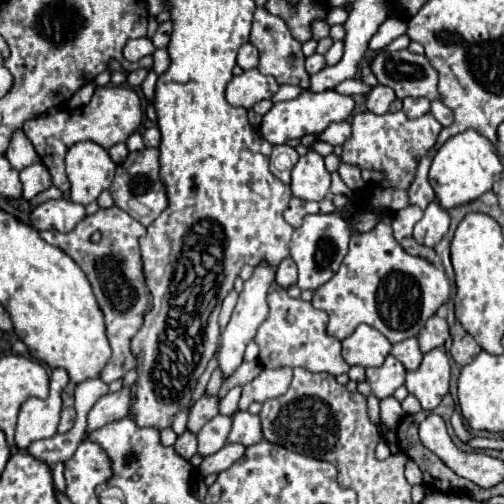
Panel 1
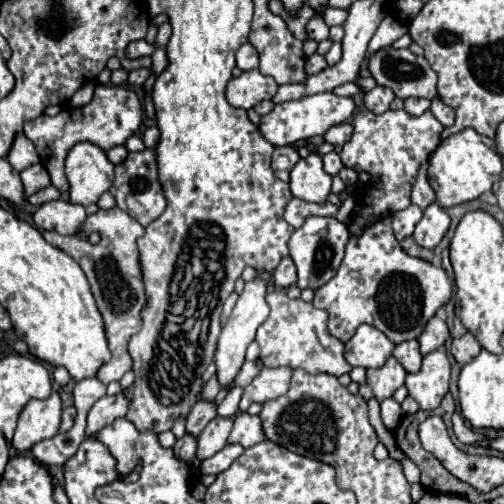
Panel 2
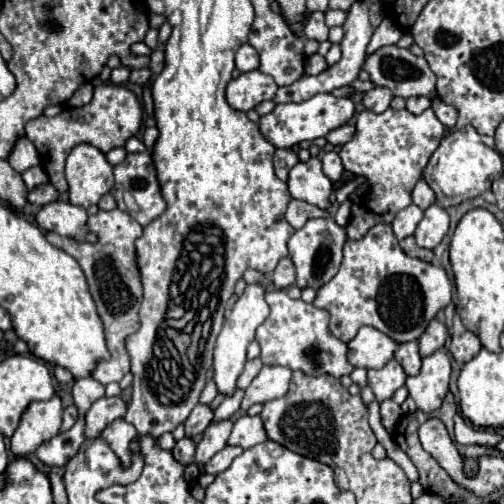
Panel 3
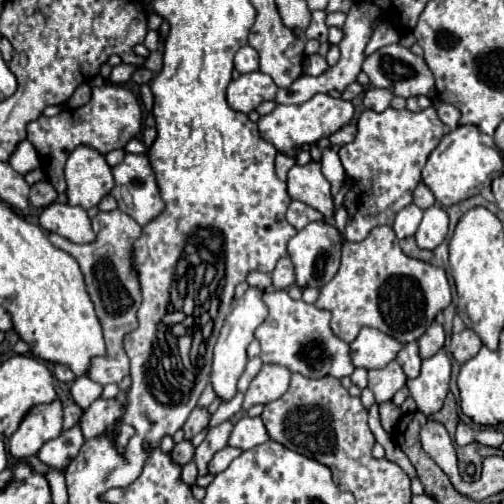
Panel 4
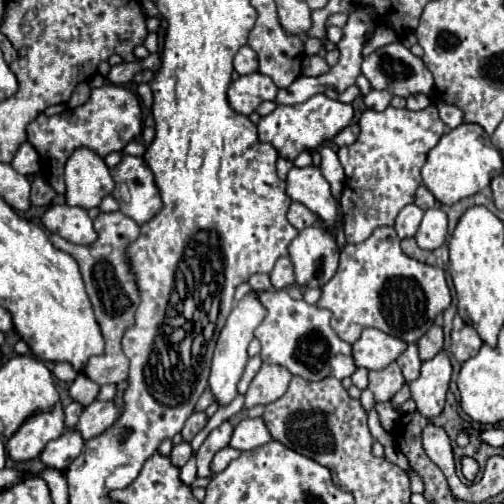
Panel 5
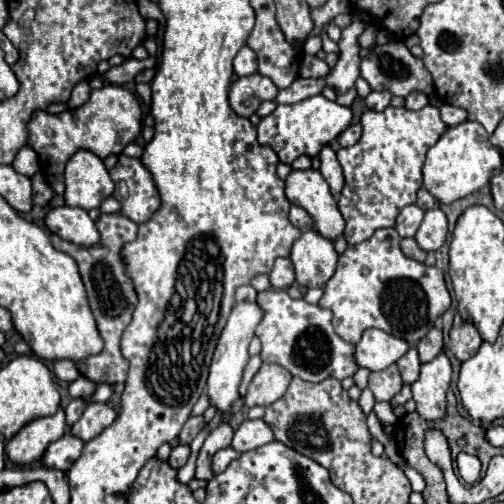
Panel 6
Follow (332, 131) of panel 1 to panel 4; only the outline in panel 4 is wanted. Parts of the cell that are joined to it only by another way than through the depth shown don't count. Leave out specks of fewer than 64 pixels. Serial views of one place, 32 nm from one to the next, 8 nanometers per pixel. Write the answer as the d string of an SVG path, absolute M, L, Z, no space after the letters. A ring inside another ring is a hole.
M346 124L342 126L340 130L336 130L334 134L330 134L330 144L338 144L338 146L344 146L348 142L352 142L356 136L356 124Z

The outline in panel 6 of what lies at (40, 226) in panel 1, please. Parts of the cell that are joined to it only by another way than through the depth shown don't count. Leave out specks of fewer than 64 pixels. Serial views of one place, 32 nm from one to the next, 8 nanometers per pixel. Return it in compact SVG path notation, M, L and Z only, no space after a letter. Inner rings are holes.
M70 206L52 208L46 214L44 222L54 234L80 246L94 246L100 240L100 234L92 218L82 208L70 208Z

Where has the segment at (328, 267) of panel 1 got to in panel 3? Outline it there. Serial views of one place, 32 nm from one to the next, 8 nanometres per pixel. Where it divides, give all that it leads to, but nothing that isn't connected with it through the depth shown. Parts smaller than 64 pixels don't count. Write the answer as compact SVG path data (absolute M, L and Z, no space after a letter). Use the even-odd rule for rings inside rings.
M312 218L304 224L304 228L296 230L288 240L290 258L296 266L296 286L298 288L314 288L318 290L326 282L334 278L342 262L342 248L348 236L342 226L338 226L332 218Z

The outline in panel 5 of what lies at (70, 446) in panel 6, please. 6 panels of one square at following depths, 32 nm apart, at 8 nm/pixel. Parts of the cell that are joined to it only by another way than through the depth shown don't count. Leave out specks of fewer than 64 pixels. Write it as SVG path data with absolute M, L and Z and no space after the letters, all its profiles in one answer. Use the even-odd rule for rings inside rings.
M76 428L66 430L60 438L48 442L44 446L44 450L40 452L40 460L48 466L48 468L56 468L56 470L66 470L68 464L80 454L84 444L84 438L80 436L80 432Z

